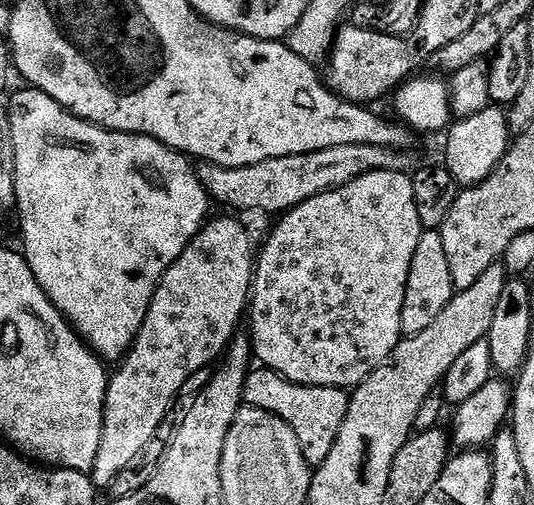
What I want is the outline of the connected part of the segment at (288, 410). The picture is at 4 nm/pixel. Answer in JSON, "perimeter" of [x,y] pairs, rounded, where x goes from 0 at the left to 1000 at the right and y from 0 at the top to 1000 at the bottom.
{"perimeter":[[[494,727],[468,729],[459,747],[457,800],[530,830],[530,838],[552,853],[552,869],[560,869],[560,885],[581,925],[601,921],[605,909],[620,901],[620,885],[627,885],[627,869],[635,869],[635,846],[642,846],[642,830],[650,830],[654,788],[644,768],[562,762]]]}

